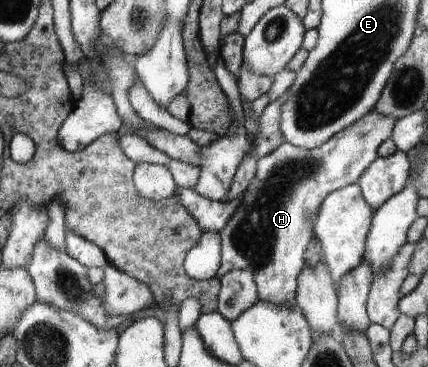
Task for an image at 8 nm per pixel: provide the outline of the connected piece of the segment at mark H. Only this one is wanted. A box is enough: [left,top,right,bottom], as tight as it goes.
[216,109,398,307]

